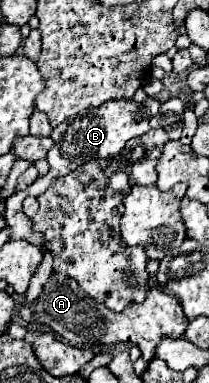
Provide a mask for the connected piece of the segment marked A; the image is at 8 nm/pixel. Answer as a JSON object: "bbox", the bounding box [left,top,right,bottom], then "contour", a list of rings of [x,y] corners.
{"bbox":[33,271,187,361],"contour":[[[57,271],[49,275],[41,295],[35,299],[33,305],[35,305],[33,313],[35,319],[51,327],[59,337],[63,337],[71,345],[83,347],[83,345],[111,345],[131,341],[141,349],[145,361],[153,359],[159,337],[163,335],[183,337],[187,327],[187,319],[183,315],[183,309],[179,307],[179,301],[173,295],[165,295],[157,287],[147,291],[143,303],[129,303],[121,313],[115,313],[107,309],[103,303],[93,301],[71,277],[57,275]]]}

